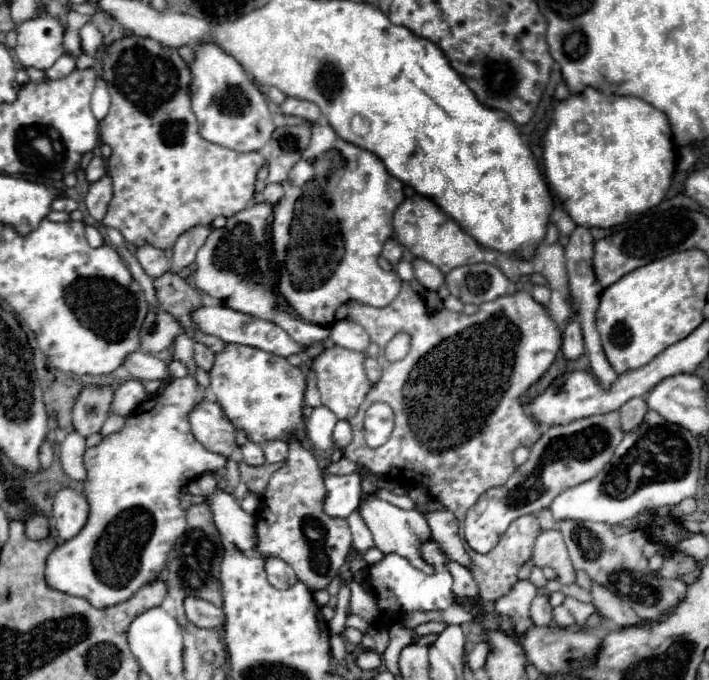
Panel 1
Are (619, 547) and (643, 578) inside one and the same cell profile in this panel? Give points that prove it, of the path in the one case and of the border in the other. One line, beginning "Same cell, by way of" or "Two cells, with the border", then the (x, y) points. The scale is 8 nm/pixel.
Same cell, by way of (633, 563)

